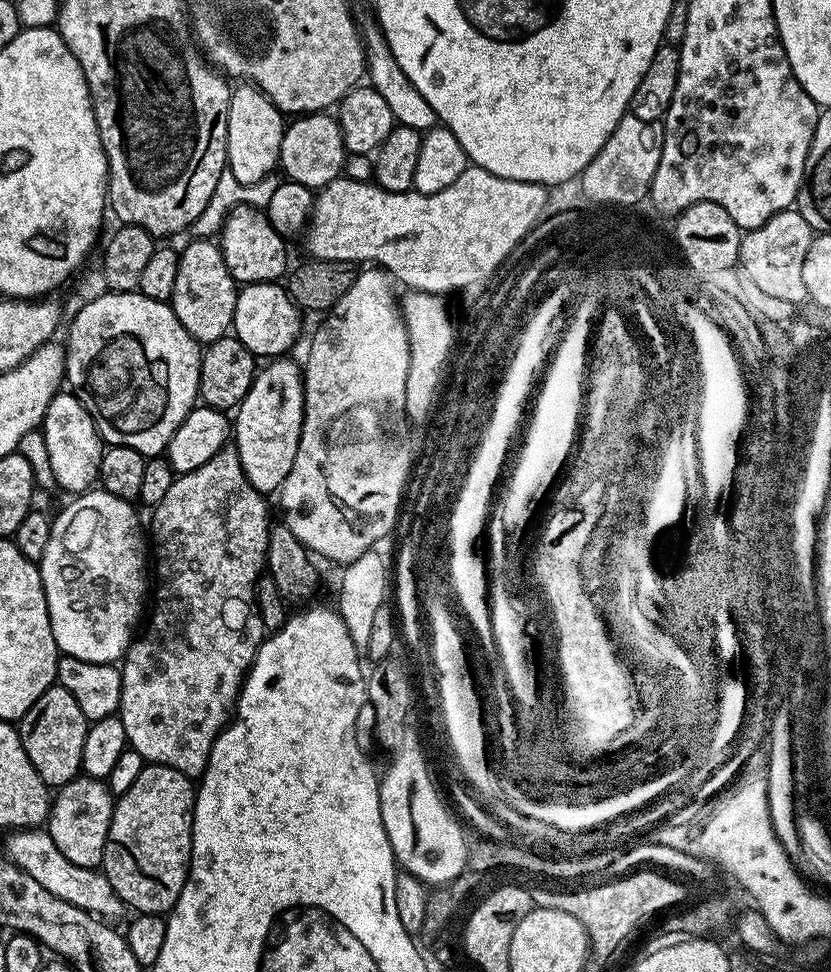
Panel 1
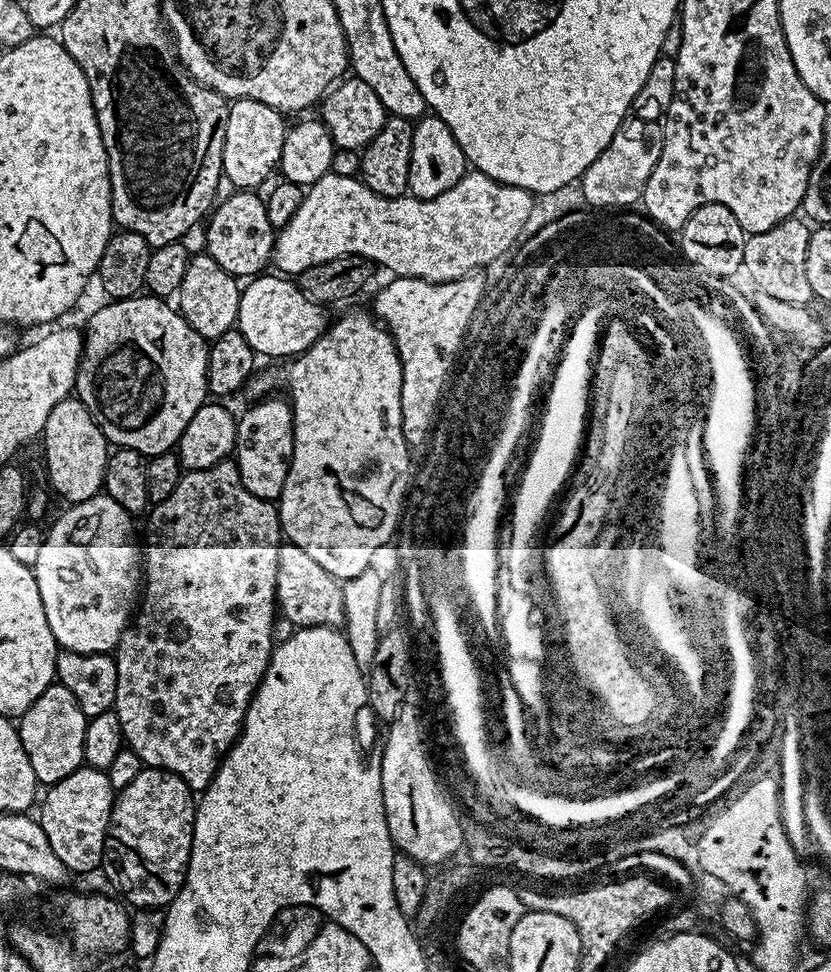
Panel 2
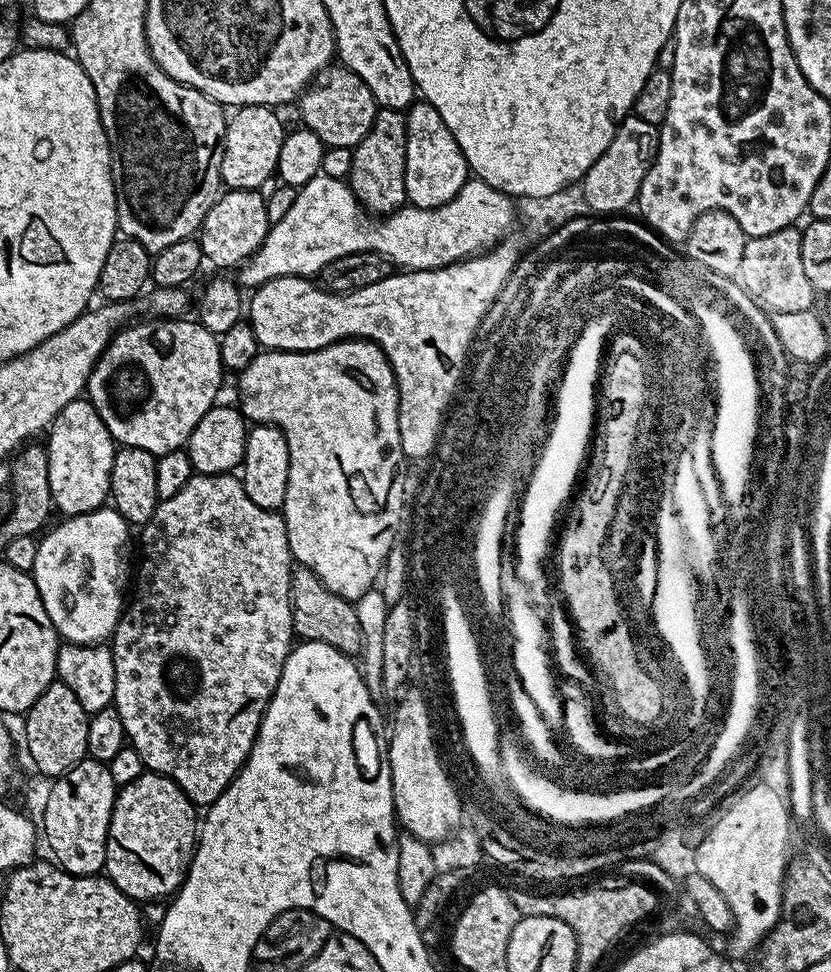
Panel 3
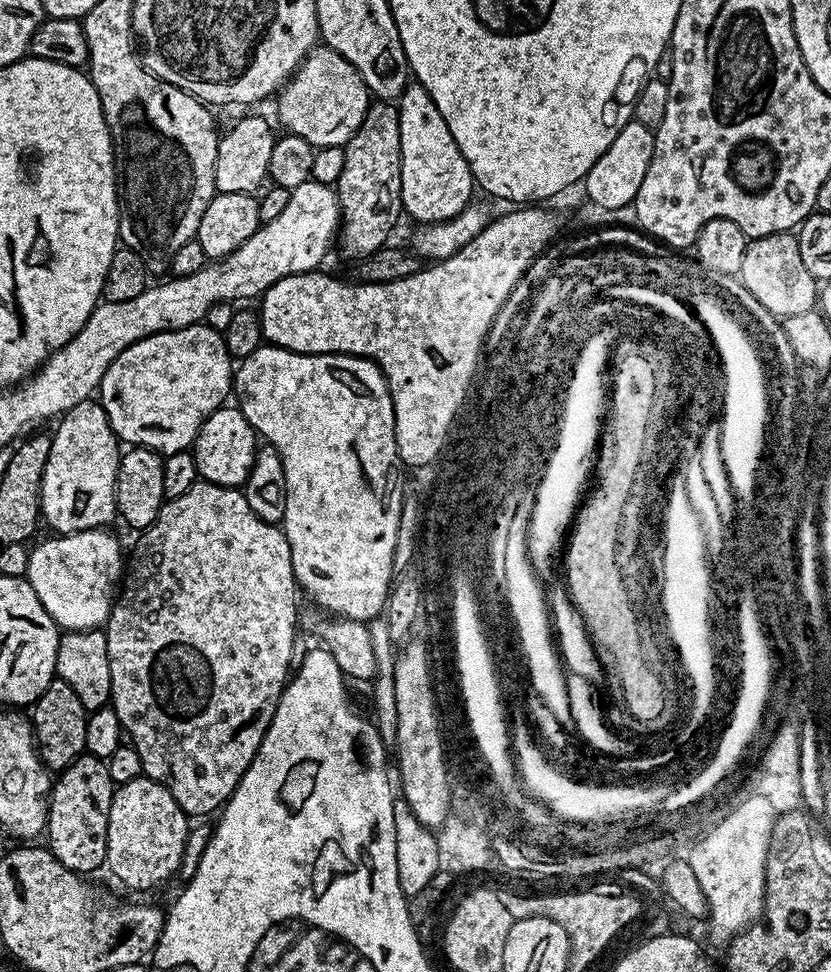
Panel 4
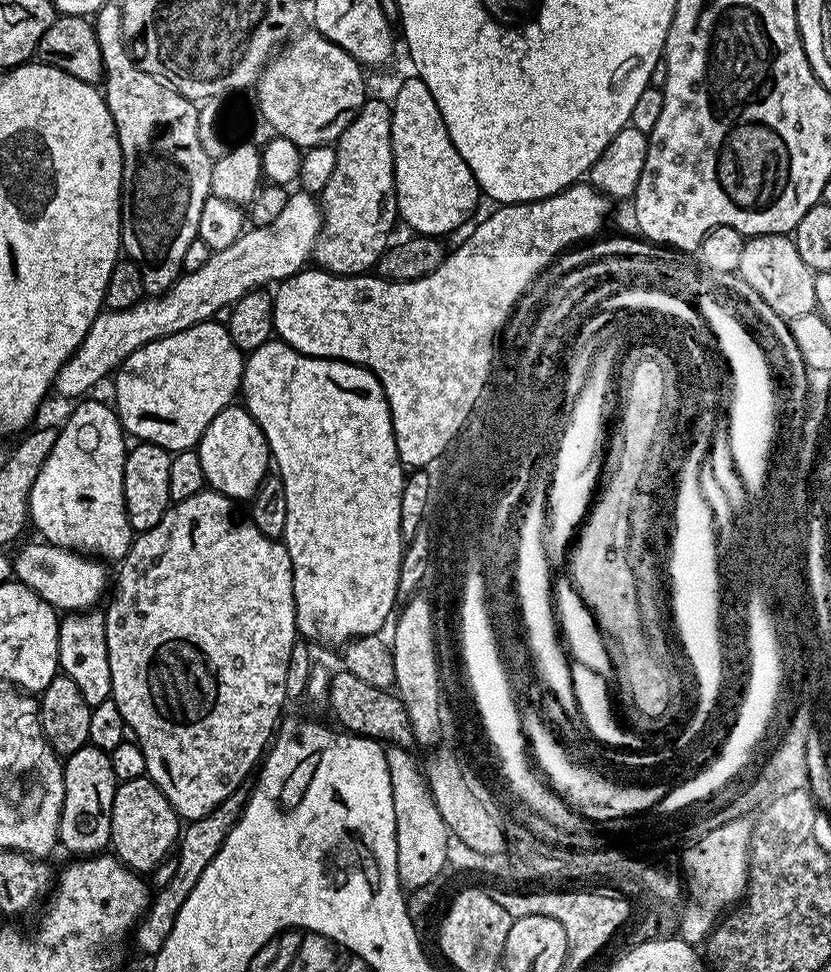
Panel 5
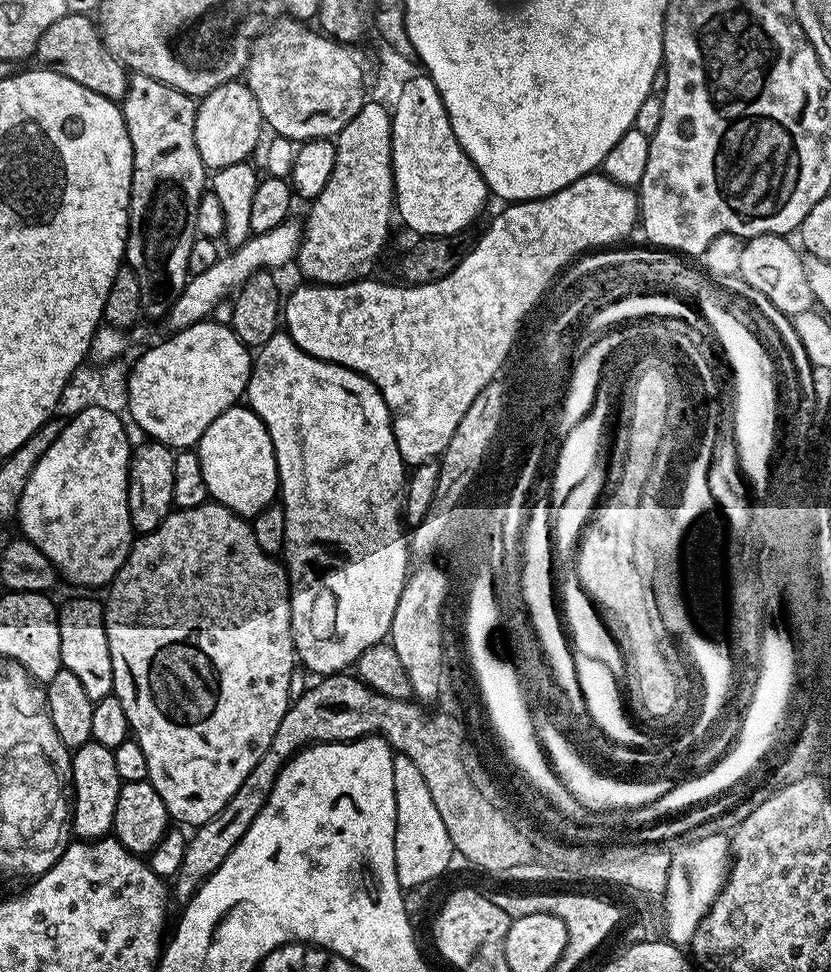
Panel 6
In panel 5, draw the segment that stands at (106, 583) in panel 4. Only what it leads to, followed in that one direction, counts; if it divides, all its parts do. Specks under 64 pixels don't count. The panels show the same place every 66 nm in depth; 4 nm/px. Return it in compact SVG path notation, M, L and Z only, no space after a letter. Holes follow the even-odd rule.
M47 542L35 543L28 544L20 553L15 553L15 579L25 584L30 590L34 590L57 610L70 613L95 609L99 605L96 603L99 602L100 595L104 592L104 583L107 580L109 583L110 580L110 576L104 573L105 565L100 562L89 562L79 555L63 548L55 548L53 544Z

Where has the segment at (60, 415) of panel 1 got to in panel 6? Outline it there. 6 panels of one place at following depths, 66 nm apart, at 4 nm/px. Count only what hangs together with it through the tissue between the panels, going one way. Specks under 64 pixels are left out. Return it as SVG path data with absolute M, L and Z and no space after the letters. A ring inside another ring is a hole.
M100 408L84 409L77 416L71 417L67 421L65 429L62 430L61 436L48 450L45 456L34 466L33 472L30 474L22 490L20 507L18 511L18 523L22 531L23 539L29 540L38 550L42 550L42 554L46 554L46 558L56 567L57 573L61 577L64 576L72 584L81 584L81 589L92 590L88 588L96 588L99 584L103 586L111 585L112 579L118 574L118 570L126 562L129 550L132 549L134 539L134 529L132 527L132 519L130 518L130 510L128 509L128 458L130 455L130 445L128 443L129 429L124 429L124 424L120 421L121 417L115 412Z

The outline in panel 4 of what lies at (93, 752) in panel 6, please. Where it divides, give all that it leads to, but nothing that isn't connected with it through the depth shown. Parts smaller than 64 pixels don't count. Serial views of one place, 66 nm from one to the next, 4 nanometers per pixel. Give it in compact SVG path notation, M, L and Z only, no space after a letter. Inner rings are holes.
M87 754L79 756L71 766L63 769L55 777L48 801L48 822L46 825L48 841L46 844L51 849L54 858L58 858L58 861L62 862L63 866L69 868L70 871L87 874L86 872L92 872L95 868L103 869L105 867L108 859L106 830L110 818L110 802L113 791L114 785L108 773L107 763L99 760L97 756Z

